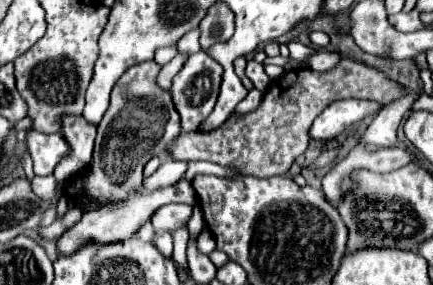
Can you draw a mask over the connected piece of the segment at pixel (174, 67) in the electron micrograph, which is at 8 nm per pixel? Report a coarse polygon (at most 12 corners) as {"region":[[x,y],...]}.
{"region":[[179,52],[159,72],[159,86],[171,88],[173,76],[183,68],[187,54]]}

